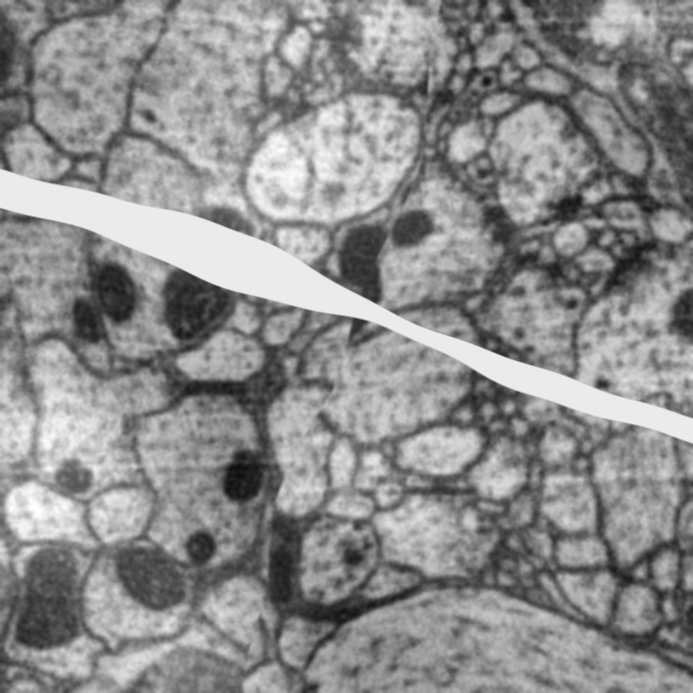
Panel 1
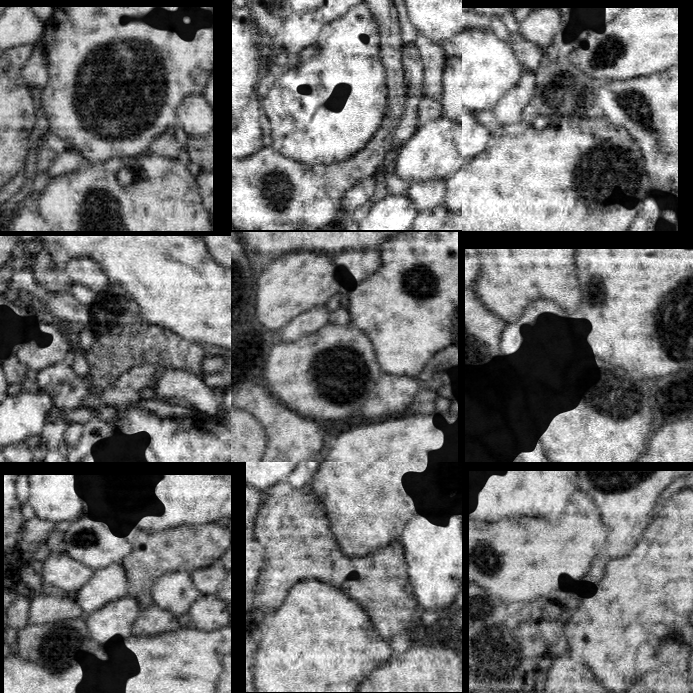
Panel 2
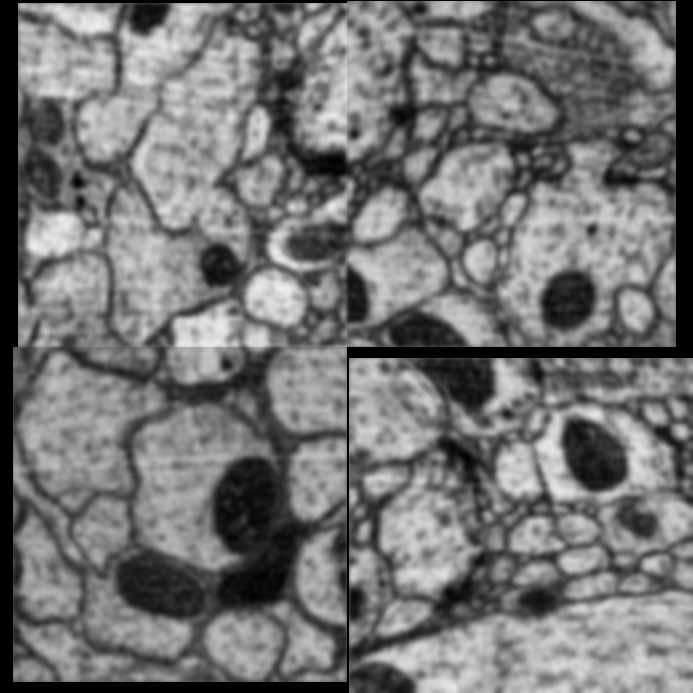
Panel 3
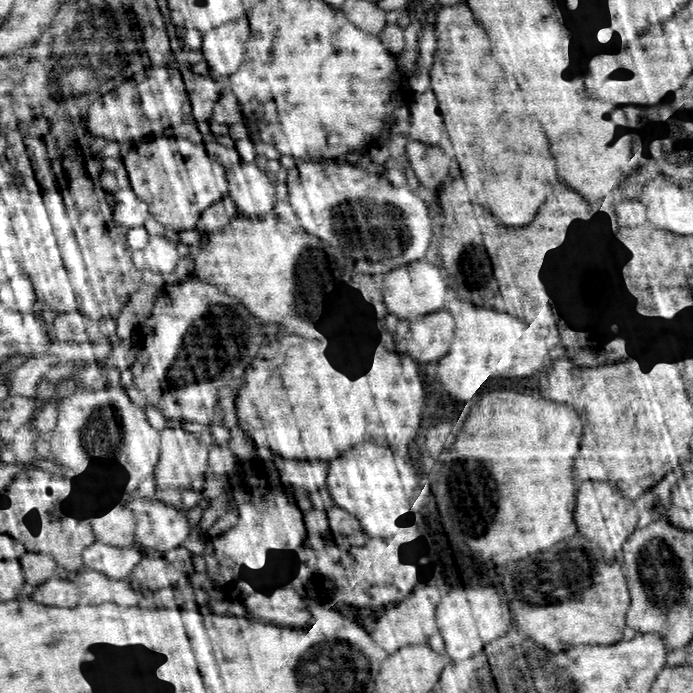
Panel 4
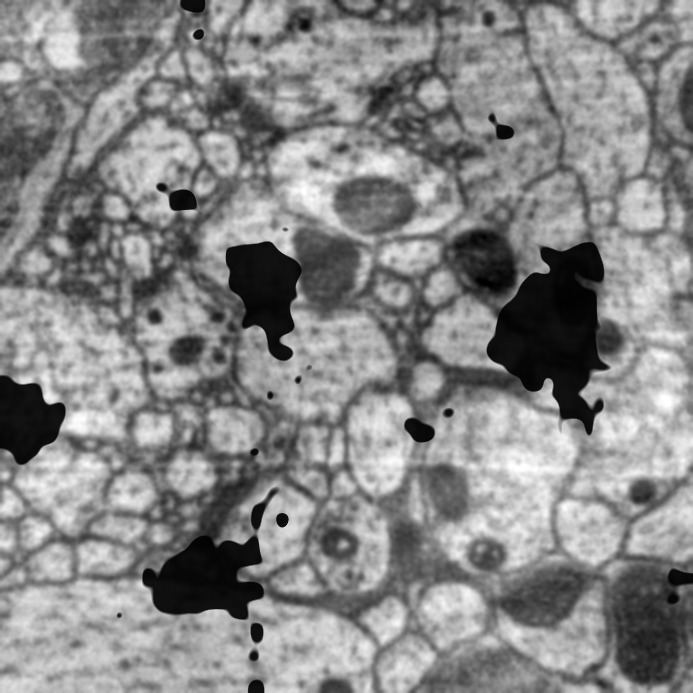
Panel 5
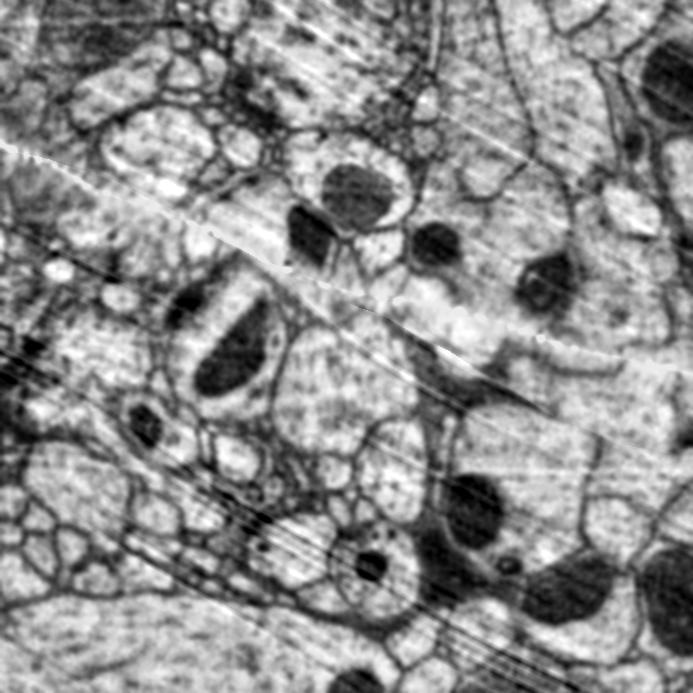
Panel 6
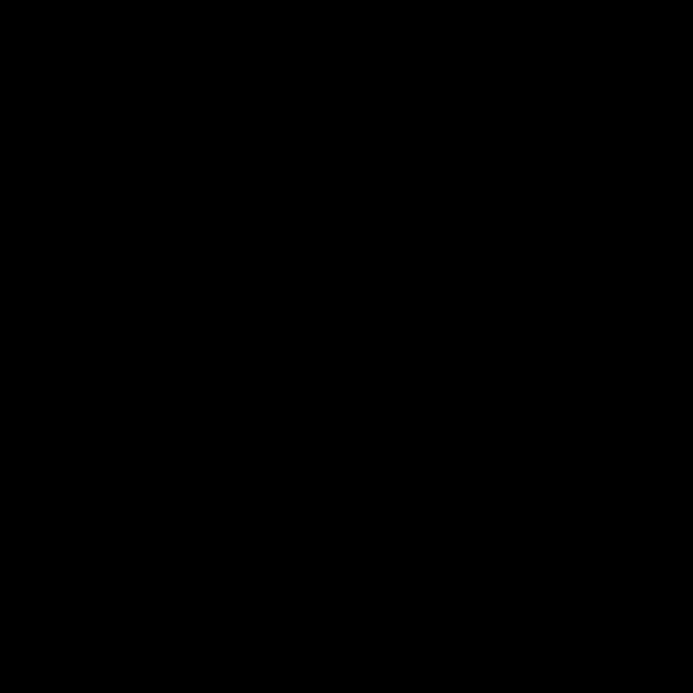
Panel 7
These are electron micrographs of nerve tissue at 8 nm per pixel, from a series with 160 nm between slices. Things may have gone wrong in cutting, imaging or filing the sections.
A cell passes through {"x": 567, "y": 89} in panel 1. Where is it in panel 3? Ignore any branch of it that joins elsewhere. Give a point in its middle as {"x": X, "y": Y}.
{"x": 428, "y": 84}

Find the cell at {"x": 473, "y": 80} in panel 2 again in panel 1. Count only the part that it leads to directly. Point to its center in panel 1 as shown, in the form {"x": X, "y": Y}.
{"x": 301, "y": 247}

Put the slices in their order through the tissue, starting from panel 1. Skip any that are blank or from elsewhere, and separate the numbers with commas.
1, 5, 6, 4, 3, 2

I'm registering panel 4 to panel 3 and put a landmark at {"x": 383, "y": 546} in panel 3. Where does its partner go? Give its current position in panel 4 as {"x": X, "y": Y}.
{"x": 306, "y": 547}

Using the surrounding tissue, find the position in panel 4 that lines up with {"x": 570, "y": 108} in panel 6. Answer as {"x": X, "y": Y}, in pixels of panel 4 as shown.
{"x": 592, "y": 136}

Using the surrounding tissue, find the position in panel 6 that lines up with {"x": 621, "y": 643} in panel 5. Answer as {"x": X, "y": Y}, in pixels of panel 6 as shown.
{"x": 651, "y": 623}

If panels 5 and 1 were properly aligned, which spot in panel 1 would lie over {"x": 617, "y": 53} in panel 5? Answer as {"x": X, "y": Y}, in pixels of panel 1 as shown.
{"x": 78, "y": 6}

